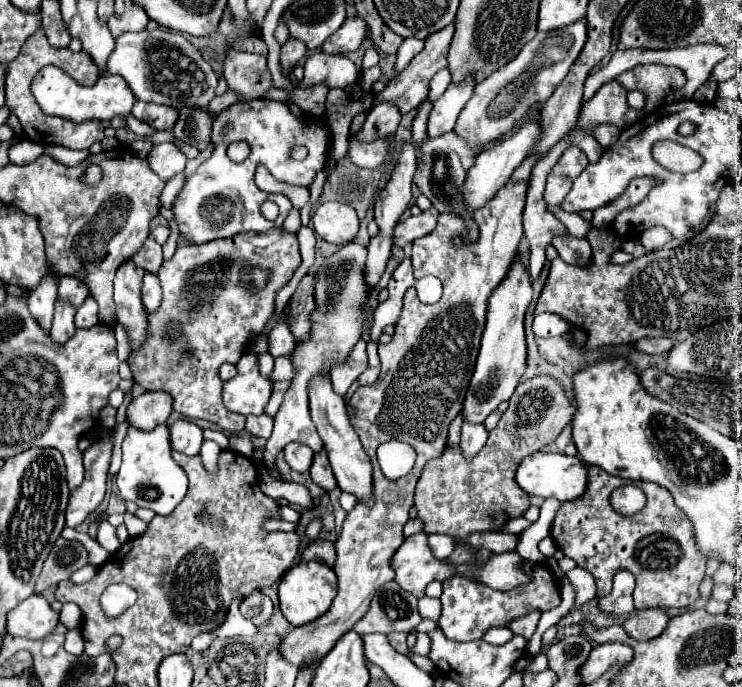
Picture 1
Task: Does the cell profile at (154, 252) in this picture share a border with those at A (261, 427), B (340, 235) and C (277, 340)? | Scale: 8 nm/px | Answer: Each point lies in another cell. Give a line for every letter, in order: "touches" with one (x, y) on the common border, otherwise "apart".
A: apart
B: apart
C: apart

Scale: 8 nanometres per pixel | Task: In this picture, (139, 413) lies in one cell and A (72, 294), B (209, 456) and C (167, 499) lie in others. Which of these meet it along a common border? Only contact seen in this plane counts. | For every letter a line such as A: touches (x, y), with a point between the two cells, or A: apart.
A: apart
B: apart
C: touches (145, 429)

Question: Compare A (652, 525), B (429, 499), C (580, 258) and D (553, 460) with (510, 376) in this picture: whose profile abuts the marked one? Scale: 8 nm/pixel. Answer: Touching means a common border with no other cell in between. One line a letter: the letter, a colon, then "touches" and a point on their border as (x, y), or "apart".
A: apart
B: touches (514, 391)
C: apart
D: apart

